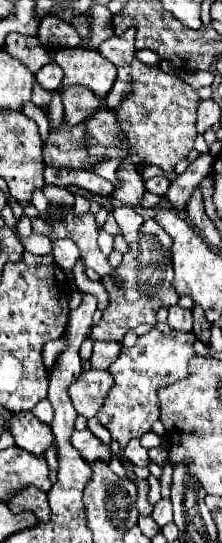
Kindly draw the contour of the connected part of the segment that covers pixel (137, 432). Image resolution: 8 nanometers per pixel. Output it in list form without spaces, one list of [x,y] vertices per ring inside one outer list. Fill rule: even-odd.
[[[152,329],[150,333],[140,335],[134,347],[122,347],[118,359],[110,365],[114,387],[98,411],[98,421],[112,433],[112,439],[116,439],[120,445],[126,445],[130,439],[142,437],[146,431],[150,431],[152,423],[160,415],[156,391],[158,387],[188,375],[188,361],[196,355],[192,347],[194,341],[196,337],[192,333],[176,331],[172,335],[164,335]]]

